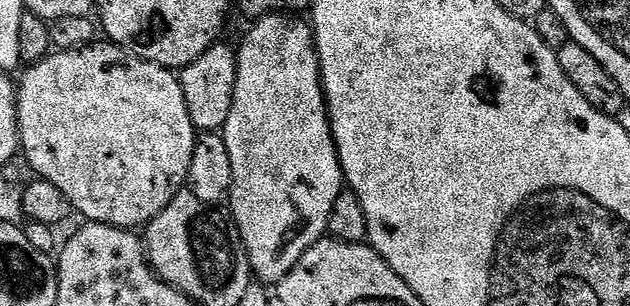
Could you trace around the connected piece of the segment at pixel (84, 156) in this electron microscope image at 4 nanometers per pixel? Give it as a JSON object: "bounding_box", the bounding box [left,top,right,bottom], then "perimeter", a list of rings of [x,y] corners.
{"bounding_box":[17,42,199,230],"perimeter":[[[112,42],[104,43],[54,51],[20,73],[21,84],[19,80],[17,88],[20,151],[23,156],[25,152],[30,166],[37,171],[34,173],[59,186],[86,221],[137,230],[154,220],[186,187],[199,132],[191,122],[191,114],[187,114],[181,81],[170,69],[140,60]]]}

